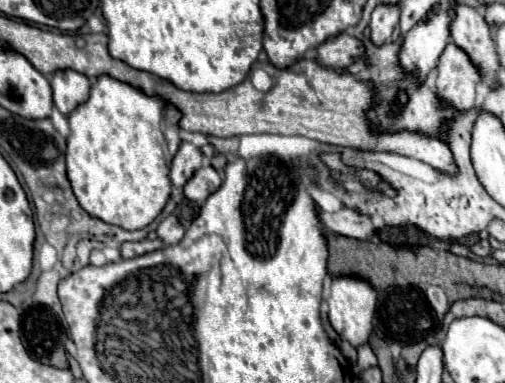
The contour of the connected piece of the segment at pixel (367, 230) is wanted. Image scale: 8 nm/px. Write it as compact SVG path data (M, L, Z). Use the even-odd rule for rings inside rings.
M341 208L333 214L321 212L319 218L325 228L329 228L331 232L337 232L341 236L347 236L347 238L365 240L377 232L371 224L371 218L365 218L365 214L357 214L357 210L353 210L353 208Z

